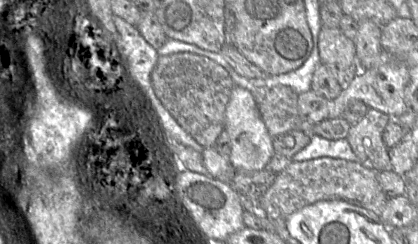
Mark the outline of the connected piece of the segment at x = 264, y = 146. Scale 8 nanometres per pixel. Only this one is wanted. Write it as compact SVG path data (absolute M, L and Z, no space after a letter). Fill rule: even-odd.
M234 86L225 112L225 130L231 140L228 159L235 170L258 171L267 167L275 151L252 93Z

